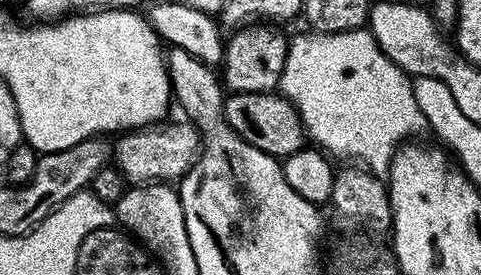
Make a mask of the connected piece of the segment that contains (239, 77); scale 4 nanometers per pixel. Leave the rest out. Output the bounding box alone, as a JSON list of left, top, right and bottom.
[219,21,289,93]

